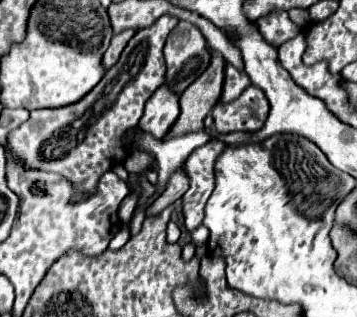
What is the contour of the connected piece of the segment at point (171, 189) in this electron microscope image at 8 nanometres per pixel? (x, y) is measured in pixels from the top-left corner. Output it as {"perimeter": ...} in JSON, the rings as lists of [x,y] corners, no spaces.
{"perimeter":[[[176,170],[174,176],[168,180],[168,188],[146,208],[146,216],[160,214],[164,208],[174,204],[184,192],[186,192],[186,178],[182,178],[182,174],[178,174],[178,170]]]}

